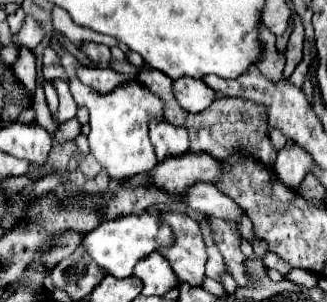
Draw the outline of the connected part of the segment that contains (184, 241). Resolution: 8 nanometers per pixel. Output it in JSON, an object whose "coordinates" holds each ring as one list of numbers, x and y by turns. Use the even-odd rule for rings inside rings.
{"coordinates":[[173,211,161,213,161,221,171,227,173,243,167,247,159,247,157,251,171,263,175,275,181,281,189,285,203,285,207,253,199,223,185,213]]}

